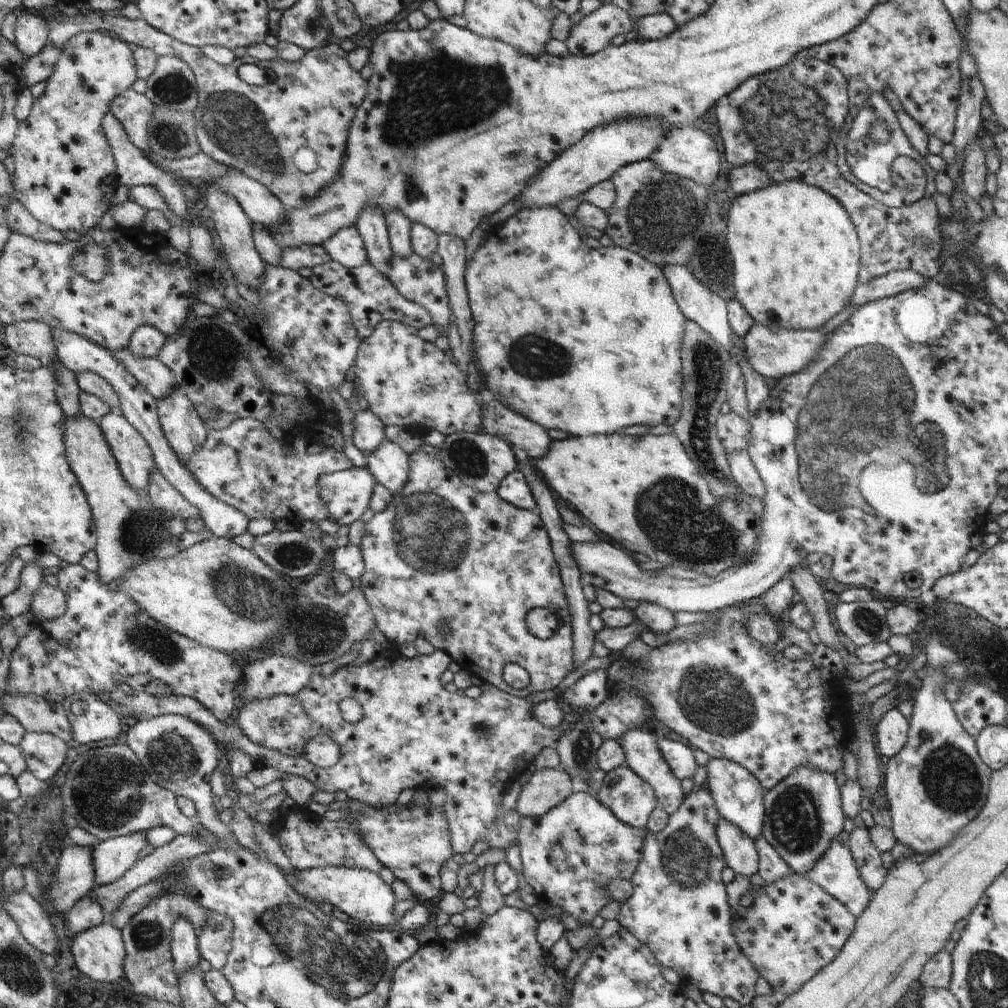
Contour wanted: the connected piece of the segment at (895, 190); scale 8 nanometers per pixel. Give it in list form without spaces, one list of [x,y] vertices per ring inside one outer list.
[[[897,156],[891,164],[889,170],[889,180],[891,180],[891,190],[887,194],[879,192],[877,188],[867,186],[861,180],[853,180],[851,184],[855,188],[859,188],[861,192],[873,196],[875,200],[879,200],[881,204],[885,204],[887,208],[905,208],[915,204],[917,200],[921,200],[925,196],[925,172],[923,168],[911,160],[909,156]]]

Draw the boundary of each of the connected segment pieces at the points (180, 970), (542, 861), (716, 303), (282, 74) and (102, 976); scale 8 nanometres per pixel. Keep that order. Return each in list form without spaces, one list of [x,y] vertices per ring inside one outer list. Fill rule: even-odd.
[[[181,916],[173,926],[173,956],[179,978],[187,970],[197,968],[203,958],[195,924],[187,916]]]
[[[577,792],[569,796],[561,806],[553,812],[539,816],[539,818],[523,818],[521,836],[519,836],[519,852],[523,862],[523,876],[525,882],[535,890],[539,900],[547,900],[555,906],[561,906],[565,914],[571,914],[581,926],[589,926],[591,918],[597,916],[599,908],[607,904],[609,896],[603,892],[609,880],[629,880],[641,860],[641,846],[643,846],[645,830],[633,828],[621,822],[605,804],[597,798]]]
[[[669,266],[663,268],[663,276],[667,278],[669,286],[671,286],[671,294],[673,300],[677,302],[681,314],[685,316],[685,320],[697,322],[697,326],[701,330],[705,330],[715,342],[717,346],[721,346],[725,352],[731,350],[731,338],[733,338],[733,330],[729,326],[729,318],[727,318],[727,304],[725,300],[721,300],[717,294],[709,292],[705,286],[699,284],[699,280],[693,278],[693,274],[687,270],[687,266]]]
[[[49,8],[45,10],[49,24],[51,24],[51,36],[49,36],[49,46],[37,54],[35,58],[29,58],[29,62],[21,68],[23,76],[27,80],[27,86],[37,86],[41,82],[49,82],[49,78],[55,74],[55,66],[59,64],[61,56],[63,56],[63,48],[67,46],[67,42],[71,38],[75,38],[81,32],[107,32],[113,34],[125,42],[129,42],[131,46],[141,46],[141,48],[149,48],[153,52],[157,52],[161,58],[163,56],[177,56],[183,58],[191,70],[197,76],[199,82],[199,106],[193,112],[197,118],[197,138],[199,144],[203,148],[203,154],[209,154],[213,160],[227,164],[231,170],[239,170],[243,174],[247,174],[253,180],[259,180],[263,186],[267,186],[289,210],[301,210],[307,208],[307,204],[311,204],[311,200],[317,200],[323,192],[327,192],[329,188],[333,188],[341,176],[343,176],[343,166],[345,166],[345,156],[349,152],[349,134],[351,134],[351,126],[353,120],[357,118],[357,112],[361,110],[361,104],[365,104],[365,98],[369,96],[369,88],[371,82],[365,80],[351,64],[349,64],[349,52],[345,52],[337,40],[331,40],[329,44],[325,44],[323,48],[317,48],[313,52],[307,52],[303,60],[299,62],[285,62],[285,60],[275,60],[275,62],[261,62],[257,58],[251,56],[243,56],[239,60],[235,60],[231,66],[223,66],[217,64],[215,60],[211,60],[205,52],[201,52],[195,46],[189,46],[161,30],[157,30],[153,24],[149,24],[147,20],[125,20],[119,16],[101,16],[99,12],[79,12],[79,16],[75,18],[67,18],[67,16],[59,16],[57,8]],[[259,68],[271,68],[271,72],[275,72],[275,80],[273,82],[261,82],[257,78],[257,70]],[[301,148],[311,148],[317,158],[319,158],[319,168],[313,174],[303,174],[299,172],[299,168],[295,166],[295,154]]]
[[[101,924],[95,926],[87,932],[81,932],[73,938],[73,948],[71,948],[73,956],[75,956],[75,966],[79,976],[87,978],[91,984],[103,988],[107,982],[109,984],[123,984],[125,980],[125,960],[127,960],[127,948],[125,948],[125,936],[123,932],[113,926],[113,924]]]

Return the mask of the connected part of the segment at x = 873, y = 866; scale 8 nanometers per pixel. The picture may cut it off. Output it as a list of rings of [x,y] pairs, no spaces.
[[[863,826],[863,828],[853,828],[849,832],[849,850],[853,854],[853,860],[865,880],[865,886],[869,890],[879,890],[885,882],[885,876],[887,876],[887,870],[881,866],[881,860],[879,860],[879,852],[877,848],[873,846],[873,842],[869,840],[869,830]]]

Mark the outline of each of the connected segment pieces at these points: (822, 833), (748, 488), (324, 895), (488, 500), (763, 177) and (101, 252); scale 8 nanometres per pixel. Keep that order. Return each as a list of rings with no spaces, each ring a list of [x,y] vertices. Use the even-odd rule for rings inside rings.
[[[797,766],[785,780],[775,784],[773,790],[763,794],[763,806],[765,818],[761,838],[773,846],[793,874],[805,874],[843,830],[845,814],[841,808],[841,786],[837,786],[833,774],[817,768]]]
[[[735,452],[727,456],[727,464],[731,470],[731,476],[737,484],[737,488],[757,500],[765,498],[765,486],[763,480],[759,476],[759,472],[755,470],[755,466],[749,460],[747,452]]]
[[[315,868],[315,870],[295,870],[295,876],[289,874],[291,884],[307,896],[315,906],[329,902],[343,910],[353,920],[363,920],[363,924],[393,928],[399,926],[399,918],[395,918],[397,892],[393,892],[391,884],[387,884],[377,872],[361,870],[361,868]]]
[[[413,452],[411,454],[411,478],[409,478],[407,486],[403,488],[403,492],[399,496],[393,498],[393,504],[389,506],[389,510],[385,510],[381,514],[375,514],[371,518],[371,522],[365,524],[365,536],[361,540],[361,548],[365,552],[367,572],[365,572],[365,576],[359,582],[361,582],[363,590],[365,590],[365,596],[367,596],[369,604],[373,606],[373,614],[377,618],[379,630],[387,636],[387,640],[393,646],[399,646],[399,644],[405,644],[405,642],[415,642],[419,636],[423,636],[435,648],[441,648],[441,650],[449,652],[453,656],[453,660],[463,670],[471,672],[475,682],[493,684],[493,686],[497,686],[497,688],[501,688],[501,690],[505,690],[505,692],[509,692],[513,696],[519,696],[519,698],[525,698],[527,694],[533,694],[533,692],[545,692],[545,690],[553,690],[553,688],[557,690],[557,686],[569,674],[569,670],[575,668],[577,662],[575,662],[575,646],[573,646],[573,616],[569,612],[569,602],[567,602],[567,596],[565,596],[565,584],[563,584],[563,576],[561,576],[561,564],[557,560],[557,554],[553,552],[553,540],[549,538],[549,530],[545,526],[545,520],[539,514],[523,510],[523,508],[511,504],[509,500],[501,498],[499,492],[483,494],[483,492],[467,486],[465,480],[461,480],[461,476],[457,476],[457,472],[453,468],[449,468],[449,464],[445,464],[443,460],[433,460],[433,456],[429,456],[425,452]],[[537,608],[551,610],[559,618],[559,622],[561,622],[561,628],[549,640],[543,640],[543,638],[535,636],[529,630],[527,614],[531,610],[537,610]],[[443,622],[447,622],[451,626],[451,634],[449,636],[441,630]],[[507,664],[519,664],[521,668],[525,668],[529,672],[531,682],[529,682],[527,688],[515,690],[515,688],[511,688],[503,680],[503,668]]]
[[[747,164],[743,168],[731,168],[729,170],[729,196],[745,196],[755,190],[767,188],[771,184],[771,178],[765,174],[763,168],[757,164]]]
[[[89,244],[83,248],[83,252],[75,252],[73,258],[73,268],[79,274],[85,274],[93,282],[103,282],[109,272],[109,252],[105,246]]]

